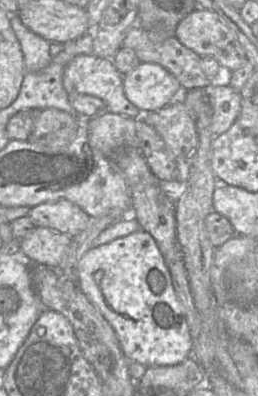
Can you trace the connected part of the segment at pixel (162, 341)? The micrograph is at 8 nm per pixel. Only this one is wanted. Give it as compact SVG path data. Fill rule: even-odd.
M137 230L125 237L115 239L109 243L89 249L79 260L77 265L77 286L91 302L117 334L121 348L129 362L138 362L146 367L177 365L192 355L192 337L186 320L186 315L173 288L171 275L165 259L154 238L143 230Z

